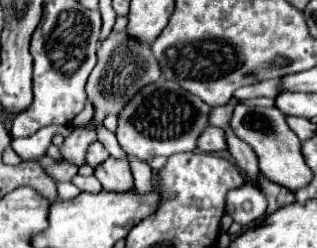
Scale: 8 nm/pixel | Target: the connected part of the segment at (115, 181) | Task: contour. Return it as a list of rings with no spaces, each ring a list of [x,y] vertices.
[[[108,158],[104,164],[96,168],[96,178],[100,180],[106,192],[130,192],[134,188],[132,172],[128,160],[114,160]]]

